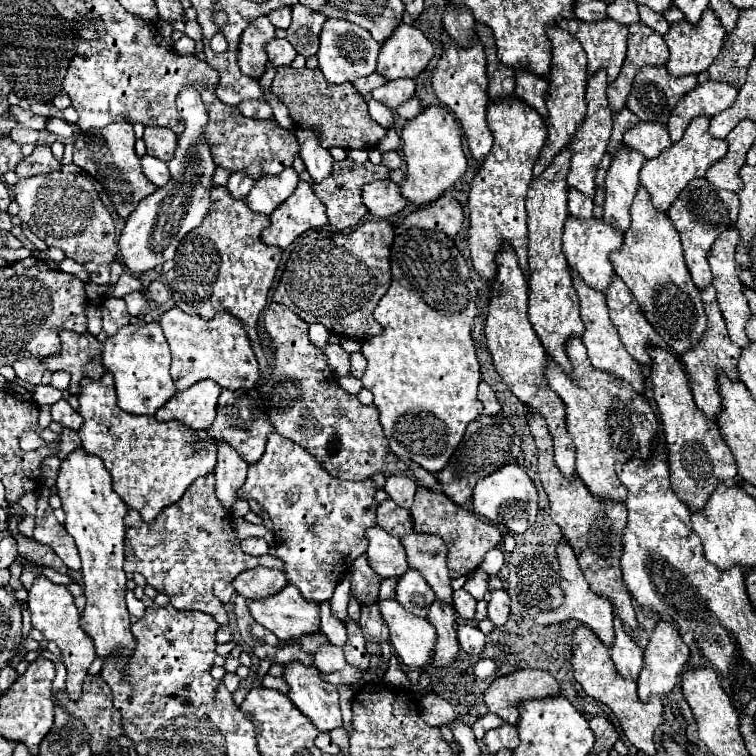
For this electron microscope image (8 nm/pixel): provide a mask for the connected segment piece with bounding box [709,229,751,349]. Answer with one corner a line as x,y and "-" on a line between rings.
729,229
723,235
719,235
713,249
709,251
709,265
711,265
711,271
713,271
713,285
717,289
717,301
719,301
729,337
737,347
745,349
745,347
751,345
751,341
745,335
745,325
747,325
747,319
751,319
751,313
749,313
749,307
747,307
747,299
743,297
743,285
735,275
737,273
735,271
735,249
737,249
737,245
739,245
739,231
737,229

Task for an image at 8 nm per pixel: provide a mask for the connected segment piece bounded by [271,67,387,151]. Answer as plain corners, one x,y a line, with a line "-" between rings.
279,67
273,83
273,95
289,109
293,123
299,129
317,131
319,143
325,149
341,147
341,149
375,149
377,143
387,135
387,129
371,119
367,111
367,103
363,95
359,95
353,83
329,83
319,69
295,69
295,67

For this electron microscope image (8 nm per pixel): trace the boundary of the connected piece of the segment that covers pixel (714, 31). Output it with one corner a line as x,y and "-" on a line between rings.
709,9
705,11
705,15
701,17
701,23
697,27
691,27
691,23
683,21
679,25
671,25
669,33
663,37
667,47
669,47
669,61
667,61
667,73
671,77
683,77
683,75
697,75
709,69
709,65
717,59
723,41
725,41
727,33
723,31
723,27
719,25
719,21
715,19
715,13

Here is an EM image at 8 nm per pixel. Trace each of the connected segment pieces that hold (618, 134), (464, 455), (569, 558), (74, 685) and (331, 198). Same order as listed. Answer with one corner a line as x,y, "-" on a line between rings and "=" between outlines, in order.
627,107
621,113
613,115
613,135
611,135
611,143
607,147
607,155
611,155
611,157
615,155
619,145
623,145
623,133
627,133
637,123
639,123
639,119
635,119
635,115
=
503,413
481,415
467,425
463,441
455,449
447,467
437,473
437,479
443,487
443,493
457,505
463,505
465,501
471,499
473,487
479,479
491,475
493,471
497,471
507,463
515,463
519,457
521,457
521,437
515,433
515,429
503,417
=
563,539
561,543
559,543
559,547
557,547
557,557
559,557
559,565
561,565
561,589
563,589
563,593
565,593
565,603
561,605
559,608
544,611
540,613
535,618
535,621
541,625
548,625
549,623
560,623
565,621
565,619
577,619
577,621
581,621
581,623
585,623
587,627
591,627
593,631
595,631
595,635
603,641
603,645
605,647
611,647
613,643
615,643
615,629
613,629
613,609
611,609
611,603
605,599
605,597
599,597
599,595
595,595
591,589
589,589
589,585
587,585
587,581
585,581
585,577
583,577
583,573
581,573
581,567
579,567
579,563
577,563
577,559
575,559
575,553
571,551
571,547
567,545
567,541
=
39,575
35,583
29,589
27,605
31,609
31,623
35,629
39,629
47,641
55,641
61,649
63,663
67,667
67,693
71,699
79,699
81,695
81,683
87,675
87,669
95,655
95,645
91,643
91,637
81,627
81,613
75,607
75,597
69,593
67,587
51,583
45,575
=
349,157
343,159
343,161
335,161
333,163
333,173
327,179
323,179
321,183
313,185
315,195
327,207
329,223
335,225
337,229
349,229
349,227
361,223
361,219
367,213
367,211
361,211
361,187
369,181
379,179
379,177
389,177
389,169
383,167
383,165
373,165
371,161
365,161
365,163
357,165

